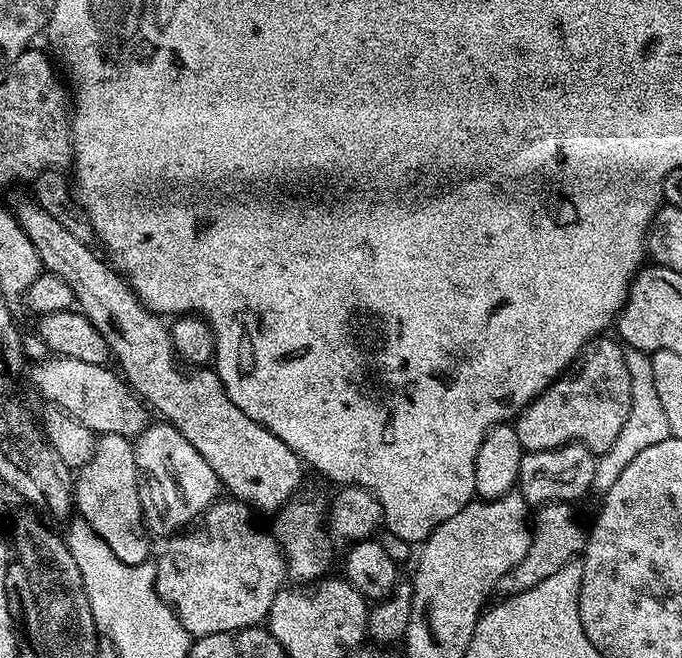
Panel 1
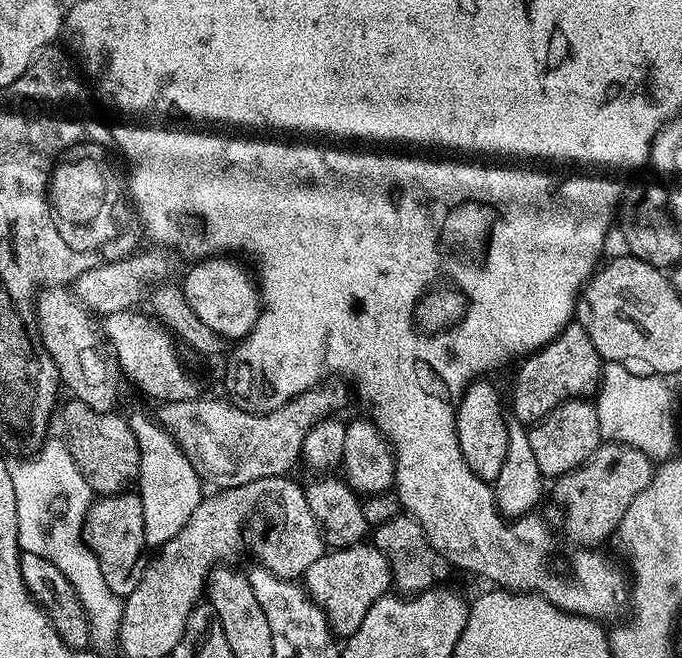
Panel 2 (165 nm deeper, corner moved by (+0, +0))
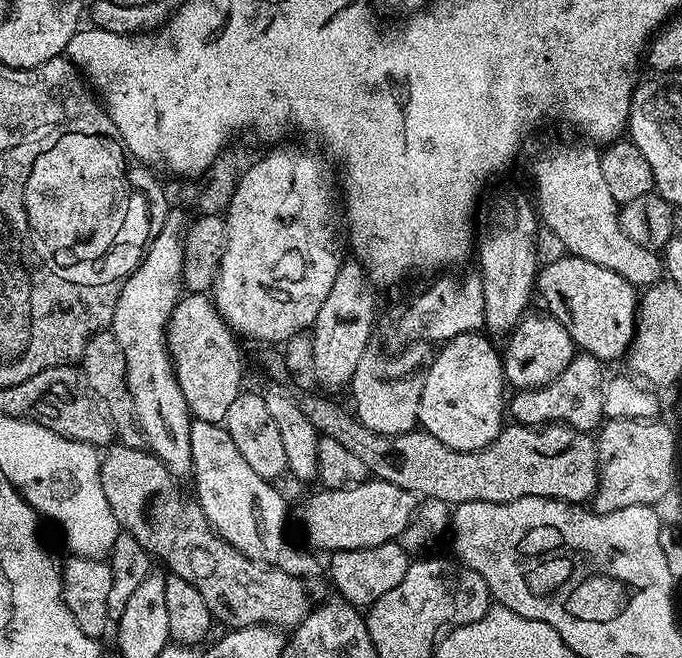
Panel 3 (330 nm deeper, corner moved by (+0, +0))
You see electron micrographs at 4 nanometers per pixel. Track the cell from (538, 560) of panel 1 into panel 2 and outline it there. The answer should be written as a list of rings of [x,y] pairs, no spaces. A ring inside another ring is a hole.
[[[604,442],[583,466],[567,472],[565,476],[555,477],[556,500],[564,507],[564,528],[572,539],[569,541],[576,546],[600,546],[607,536],[609,539],[622,522],[622,514],[630,510],[630,502],[634,502],[634,498],[638,498],[638,494],[642,494],[642,490],[646,490],[652,481],[653,471],[654,461],[642,450],[630,445]]]

